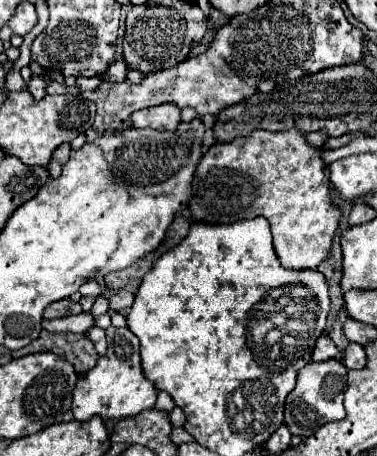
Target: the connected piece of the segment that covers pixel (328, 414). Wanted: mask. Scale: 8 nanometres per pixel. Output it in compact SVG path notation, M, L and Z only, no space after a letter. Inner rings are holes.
M339 358L307 364L307 368L303 368L303 372L299 372L297 386L287 396L287 402L285 402L285 424L287 424L289 432L305 438L305 436L315 434L315 430L327 422L343 420L345 388L347 388L347 368Z

